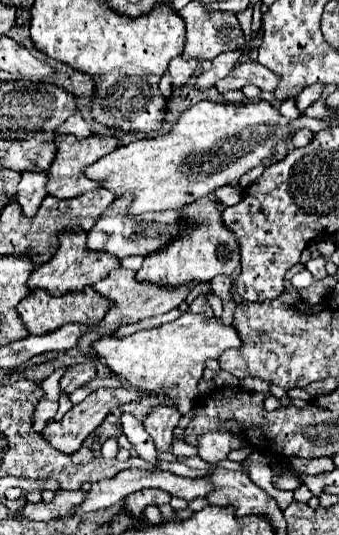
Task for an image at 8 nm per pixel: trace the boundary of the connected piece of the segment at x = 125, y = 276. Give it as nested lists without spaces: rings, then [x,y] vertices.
[[[119,267],[119,269],[111,271],[105,279],[101,279],[99,283],[93,285],[93,289],[97,289],[97,293],[101,293],[103,297],[107,297],[107,299],[111,299],[111,301],[117,303],[113,309],[107,311],[107,315],[105,315],[103,321],[99,323],[99,333],[101,333],[101,335],[109,335],[109,333],[113,333],[119,325],[135,323],[135,321],[141,321],[141,319],[147,319],[147,317],[153,317],[153,315],[167,313],[167,311],[179,307],[179,305],[187,299],[187,295],[191,293],[191,289],[193,289],[195,285],[197,285],[197,283],[171,287],[171,285],[145,283],[145,281],[137,281],[135,271],[129,271],[129,269],[125,269],[125,267]]]

